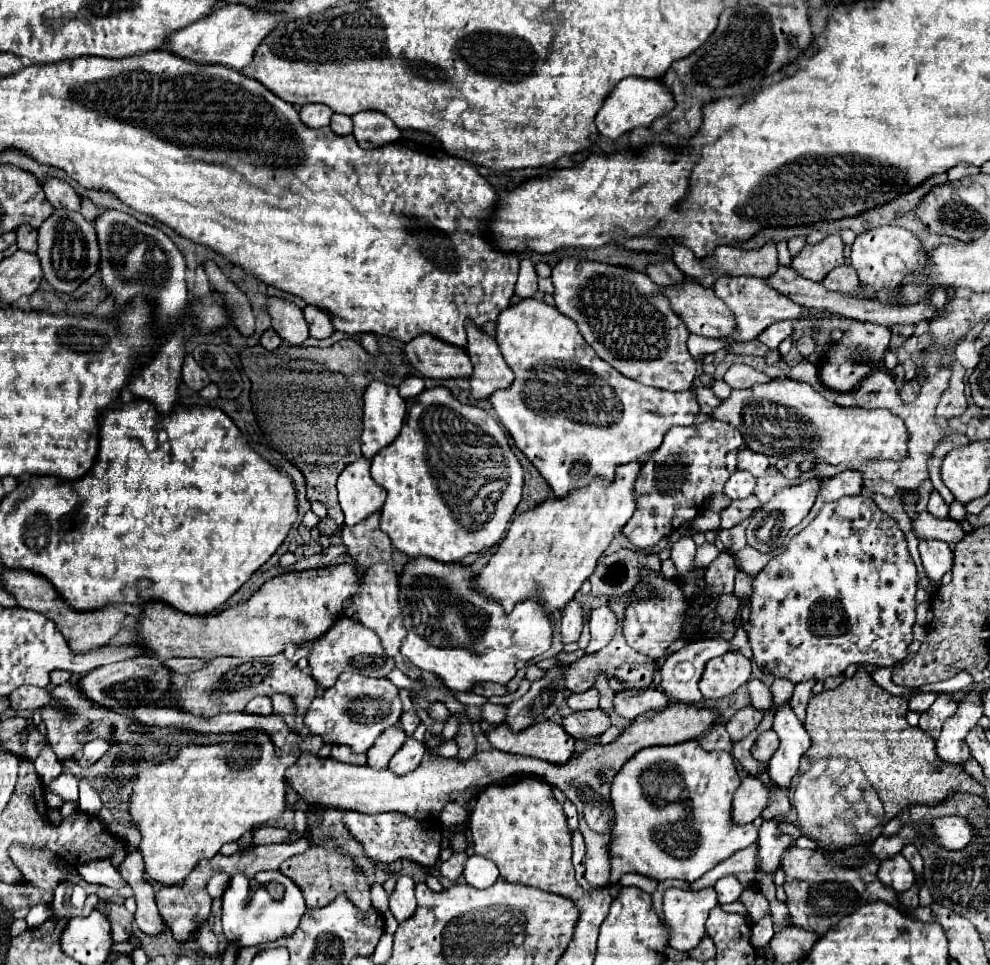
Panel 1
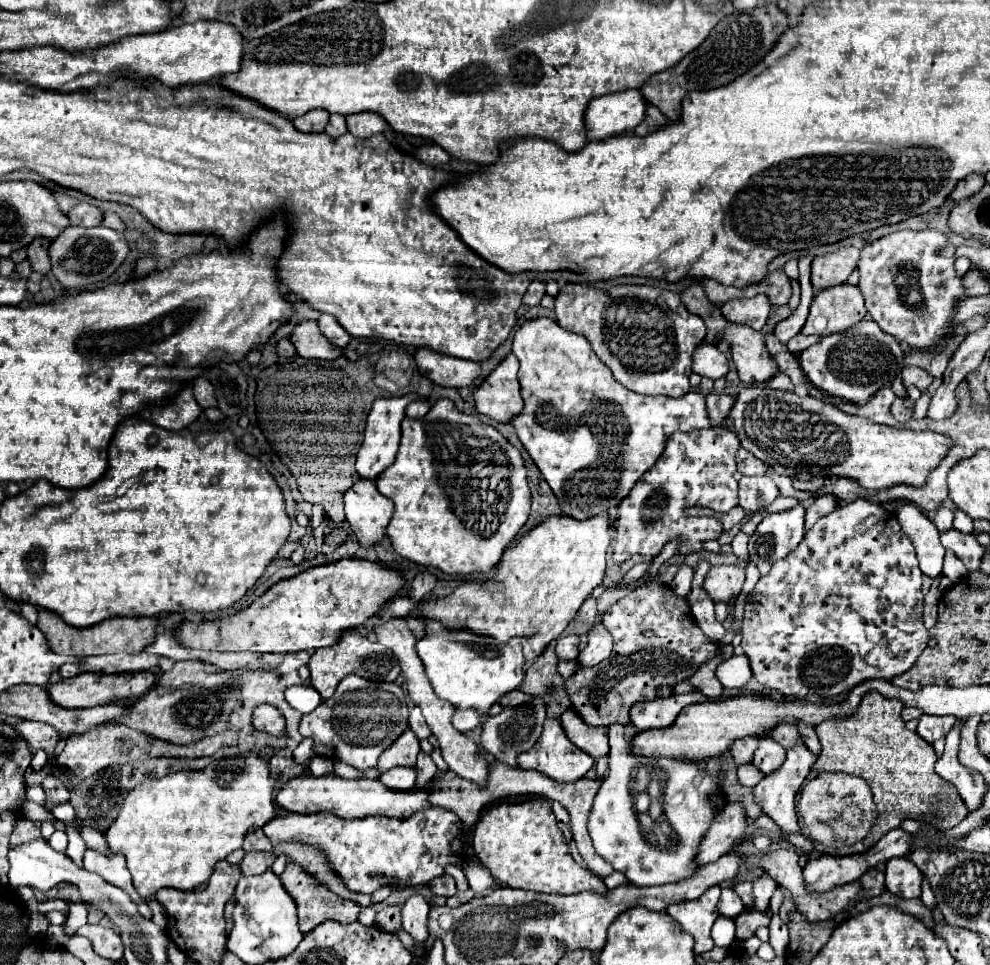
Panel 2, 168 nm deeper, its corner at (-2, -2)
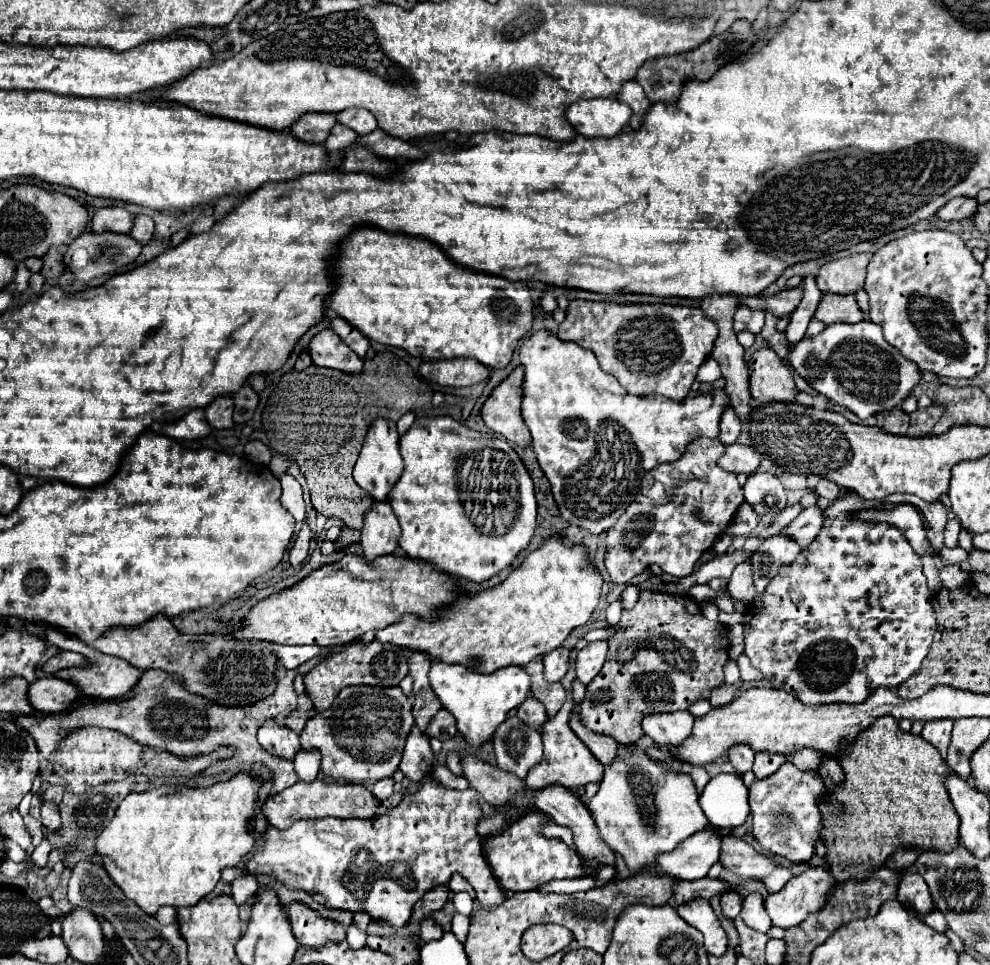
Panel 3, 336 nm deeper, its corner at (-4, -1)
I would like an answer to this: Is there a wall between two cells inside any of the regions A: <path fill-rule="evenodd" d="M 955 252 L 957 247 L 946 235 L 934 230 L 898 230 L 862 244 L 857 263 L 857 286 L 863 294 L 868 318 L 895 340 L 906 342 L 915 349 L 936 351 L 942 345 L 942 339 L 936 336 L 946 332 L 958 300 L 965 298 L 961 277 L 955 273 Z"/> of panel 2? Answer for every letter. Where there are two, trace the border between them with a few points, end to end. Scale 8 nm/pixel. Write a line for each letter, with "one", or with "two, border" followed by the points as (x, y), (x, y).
A: one

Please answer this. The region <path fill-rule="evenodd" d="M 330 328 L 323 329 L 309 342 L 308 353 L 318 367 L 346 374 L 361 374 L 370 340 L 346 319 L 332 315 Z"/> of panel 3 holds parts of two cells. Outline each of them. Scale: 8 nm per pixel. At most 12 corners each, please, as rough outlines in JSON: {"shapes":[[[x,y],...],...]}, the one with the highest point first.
{"shapes":[[[332,315],[330,328],[358,357],[370,340],[346,319]],[[331,328],[309,342],[313,364],[361,374],[358,357]]]}

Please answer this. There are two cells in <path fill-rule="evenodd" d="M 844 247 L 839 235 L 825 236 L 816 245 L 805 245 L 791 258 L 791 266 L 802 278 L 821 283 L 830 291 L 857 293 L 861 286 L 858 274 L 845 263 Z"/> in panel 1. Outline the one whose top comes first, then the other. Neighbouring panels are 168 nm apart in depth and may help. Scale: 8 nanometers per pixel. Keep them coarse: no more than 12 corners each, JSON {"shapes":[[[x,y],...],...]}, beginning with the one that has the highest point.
{"shapes":[[[839,235],[805,245],[791,266],[802,278],[821,283],[845,263]],[[846,263],[831,270],[821,284],[830,291],[857,293],[856,270]]]}

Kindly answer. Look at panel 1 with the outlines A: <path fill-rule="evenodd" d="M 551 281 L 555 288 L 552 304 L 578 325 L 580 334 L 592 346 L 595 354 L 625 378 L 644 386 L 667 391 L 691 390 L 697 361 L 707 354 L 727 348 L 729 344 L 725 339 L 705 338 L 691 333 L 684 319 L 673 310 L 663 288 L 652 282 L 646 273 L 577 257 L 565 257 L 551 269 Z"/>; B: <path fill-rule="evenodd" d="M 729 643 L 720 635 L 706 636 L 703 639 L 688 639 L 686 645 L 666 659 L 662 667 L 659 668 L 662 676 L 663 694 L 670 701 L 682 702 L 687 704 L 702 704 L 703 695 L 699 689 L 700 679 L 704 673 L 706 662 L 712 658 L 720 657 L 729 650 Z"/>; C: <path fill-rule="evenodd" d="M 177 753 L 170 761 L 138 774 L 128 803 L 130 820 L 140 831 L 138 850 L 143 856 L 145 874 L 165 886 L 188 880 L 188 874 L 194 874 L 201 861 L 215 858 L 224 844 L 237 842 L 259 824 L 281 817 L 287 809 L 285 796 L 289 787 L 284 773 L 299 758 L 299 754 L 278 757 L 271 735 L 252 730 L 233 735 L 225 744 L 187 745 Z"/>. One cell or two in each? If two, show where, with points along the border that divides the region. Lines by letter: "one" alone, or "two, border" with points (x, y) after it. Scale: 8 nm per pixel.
A: two, border (691, 333), (687, 338), (686, 347), (696, 361)
B: one
C: one

